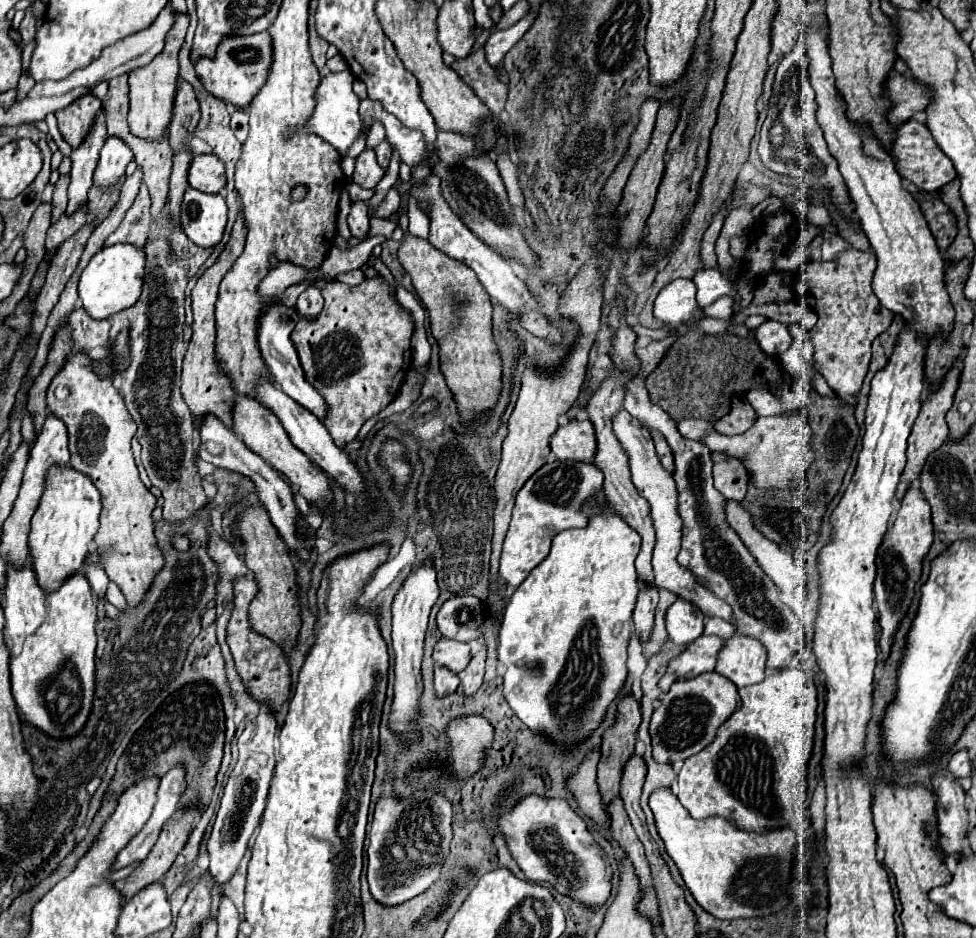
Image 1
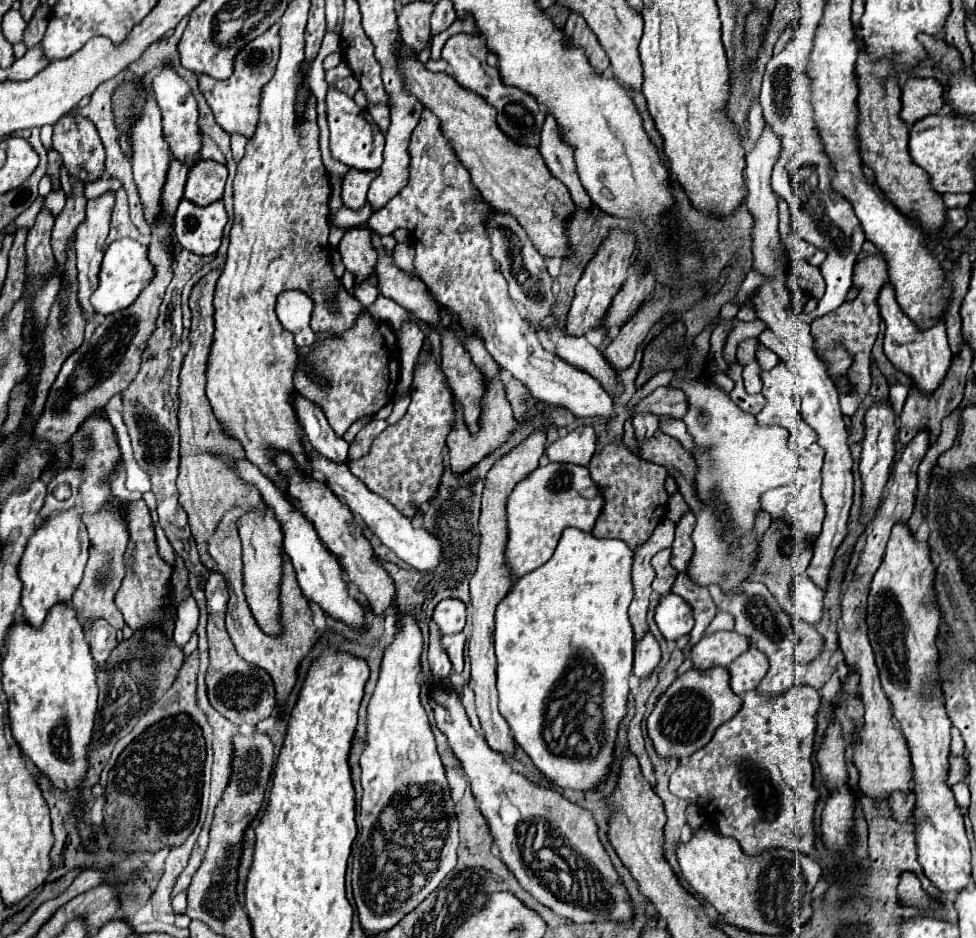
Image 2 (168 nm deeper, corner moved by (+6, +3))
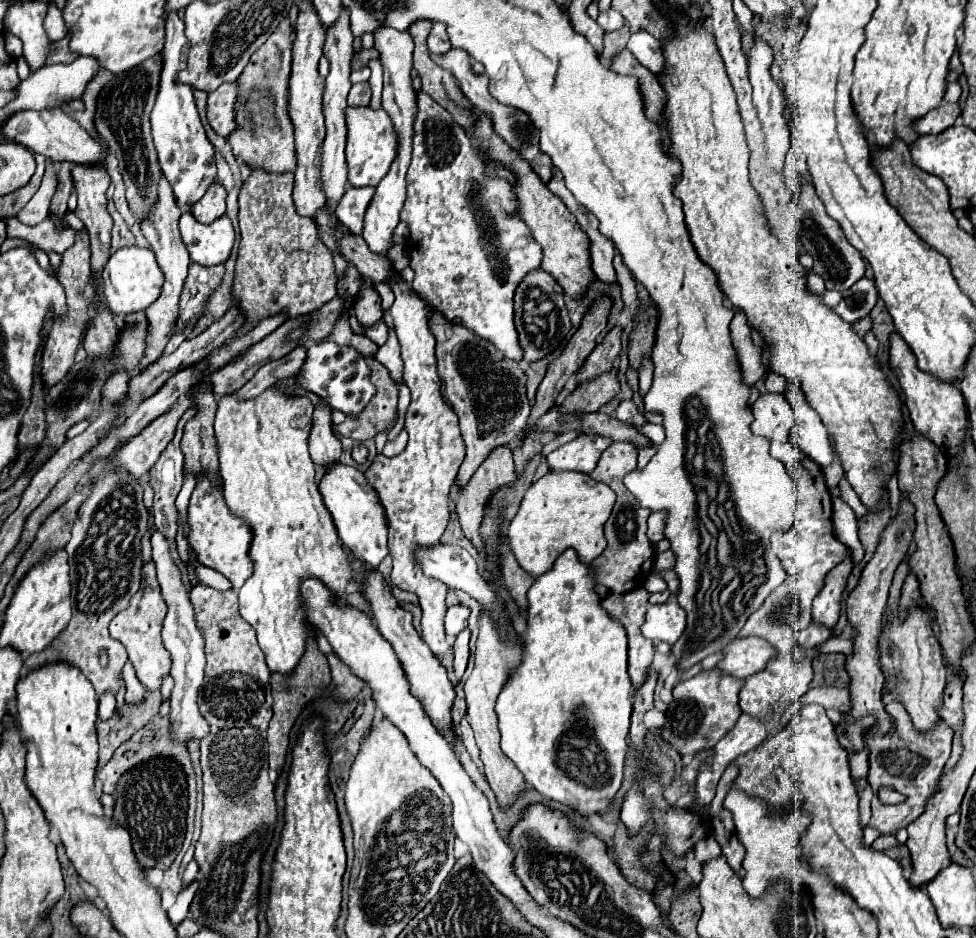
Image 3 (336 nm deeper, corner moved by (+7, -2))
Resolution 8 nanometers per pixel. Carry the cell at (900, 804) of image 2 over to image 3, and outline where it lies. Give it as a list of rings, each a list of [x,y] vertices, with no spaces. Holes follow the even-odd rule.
[[[889,702],[885,706],[887,714],[893,720],[893,734],[889,736],[877,736],[873,728],[865,734],[865,744],[869,748],[869,774],[867,782],[873,790],[873,800],[871,800],[871,820],[869,826],[881,830],[881,832],[895,832],[897,828],[905,828],[911,824],[917,816],[921,816],[921,808],[925,806],[925,800],[935,792],[937,780],[943,772],[945,762],[951,756],[951,740],[953,740],[953,730],[945,720],[937,720],[933,730],[921,732],[913,728],[911,716],[901,708],[901,702]],[[881,786],[891,786],[897,792],[905,794],[907,800],[901,804],[885,806],[877,800],[877,788]]]

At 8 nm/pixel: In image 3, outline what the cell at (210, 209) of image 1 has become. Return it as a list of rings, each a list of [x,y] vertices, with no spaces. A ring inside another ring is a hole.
[[[185,212],[179,220],[179,228],[193,262],[201,266],[217,266],[225,264],[231,256],[235,230],[227,216],[221,216],[213,224],[205,226]]]

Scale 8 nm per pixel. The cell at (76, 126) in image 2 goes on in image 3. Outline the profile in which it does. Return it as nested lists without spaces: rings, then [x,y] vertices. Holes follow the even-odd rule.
[[[73,166],[73,180],[75,180],[75,188],[77,188],[77,196],[79,196],[79,204],[77,204],[77,218],[81,218],[87,226],[89,232],[89,240],[91,240],[91,276],[101,280],[101,272],[111,256],[109,248],[111,248],[111,228],[113,228],[113,218],[107,212],[107,198],[105,192],[109,188],[109,174],[107,172],[97,172],[95,168],[77,168]]]

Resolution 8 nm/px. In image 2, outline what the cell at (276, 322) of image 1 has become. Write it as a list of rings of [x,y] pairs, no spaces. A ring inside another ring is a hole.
[[[298,391],[292,393],[292,405],[296,409],[298,423],[306,431],[310,445],[316,447],[316,451],[320,455],[326,455],[328,459],[346,461],[348,443],[332,431],[322,407],[318,403],[302,397]]]

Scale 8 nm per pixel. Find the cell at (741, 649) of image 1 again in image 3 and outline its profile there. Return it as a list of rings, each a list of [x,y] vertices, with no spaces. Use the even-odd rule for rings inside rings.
[[[759,672],[745,680],[745,686],[739,692],[739,706],[745,714],[765,720],[771,706],[779,702],[783,696],[779,684],[775,684],[775,676],[771,672]]]

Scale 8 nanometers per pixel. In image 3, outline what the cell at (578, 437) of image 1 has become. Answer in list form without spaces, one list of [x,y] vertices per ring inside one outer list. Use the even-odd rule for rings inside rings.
[[[581,434],[579,438],[559,446],[547,456],[551,470],[575,470],[591,474],[599,456],[613,444],[607,436],[599,434]]]

